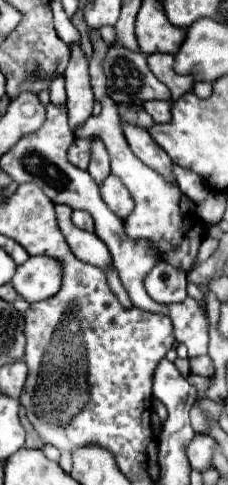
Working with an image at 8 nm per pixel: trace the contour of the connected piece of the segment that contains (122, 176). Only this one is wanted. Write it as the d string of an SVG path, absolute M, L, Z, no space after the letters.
M87 28L89 32L89 40L93 44L93 56L91 56L91 64L89 64L89 76L91 76L91 86L95 92L95 98L103 104L103 112L99 116L91 116L85 126L81 126L77 130L77 138L83 136L99 136L103 140L103 144L107 146L109 158L111 158L111 174L117 176L125 188L131 192L133 200L135 200L135 210L131 212L131 216L123 222L125 224L125 232L131 238L149 238L155 242L157 250L161 252L161 260L183 268L185 272L189 272L199 244L205 236L205 224L199 216L191 214L187 218L181 216L179 212L179 200L181 200L181 190L177 186L167 184L159 174L155 174L151 168L147 168L129 148L125 134L121 132L121 118L117 114L117 104L111 98L105 98L105 72L103 72L103 62L107 56L107 44L101 40L101 36L97 34L95 28Z

